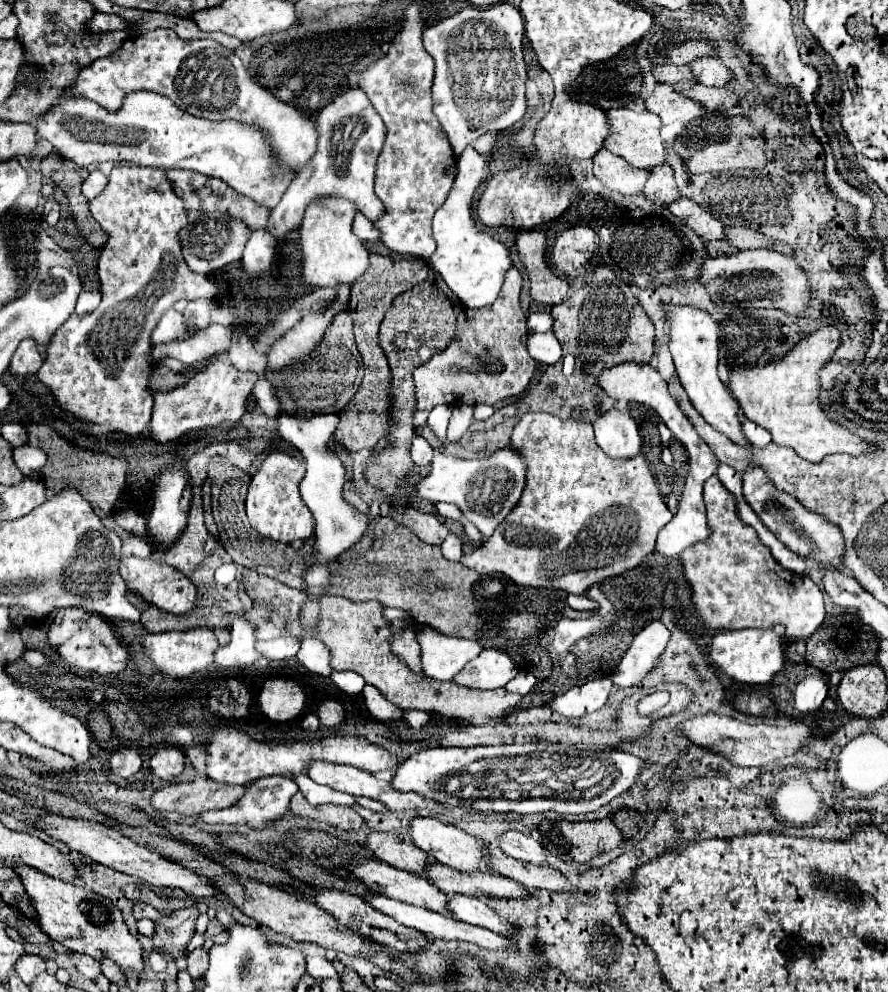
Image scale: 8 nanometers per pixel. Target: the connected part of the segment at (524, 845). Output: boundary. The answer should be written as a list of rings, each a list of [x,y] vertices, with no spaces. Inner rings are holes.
[[[506,831],[506,833],[498,835],[496,841],[498,841],[498,847],[510,857],[516,857],[520,861],[530,861],[534,865],[546,863],[542,845],[530,835],[524,835],[520,831]]]

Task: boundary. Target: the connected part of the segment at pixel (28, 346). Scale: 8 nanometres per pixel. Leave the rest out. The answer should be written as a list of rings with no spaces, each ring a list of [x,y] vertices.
[[[24,339],[24,341],[20,341],[18,349],[14,351],[8,371],[12,375],[26,377],[26,375],[34,375],[40,369],[40,365],[42,365],[42,357],[36,349],[34,339]]]

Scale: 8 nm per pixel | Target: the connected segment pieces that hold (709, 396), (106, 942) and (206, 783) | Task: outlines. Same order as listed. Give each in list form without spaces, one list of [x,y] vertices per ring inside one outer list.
[[[662,305],[666,313],[666,323],[670,327],[670,353],[674,357],[674,367],[682,387],[686,389],[696,411],[720,433],[730,437],[734,443],[750,447],[742,437],[742,427],[738,421],[738,403],[730,397],[718,377],[718,323],[710,317],[710,313],[694,307],[694,305]]]
[[[16,865],[16,873],[22,879],[26,895],[32,901],[38,927],[52,941],[62,943],[68,951],[86,953],[94,959],[110,957],[122,969],[132,969],[136,973],[142,971],[142,945],[128,931],[122,913],[108,897],[88,891],[76,883],[66,883],[46,873],[38,873],[38,869],[30,869],[28,865]]]
[[[208,777],[190,783],[168,785],[154,793],[152,807],[158,811],[178,811],[184,815],[198,815],[212,809],[234,805],[246,793],[246,785],[222,785]]]

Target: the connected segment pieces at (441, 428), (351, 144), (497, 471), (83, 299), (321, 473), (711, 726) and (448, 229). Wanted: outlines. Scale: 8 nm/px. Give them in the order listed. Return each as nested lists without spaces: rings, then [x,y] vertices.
[[[436,405],[430,415],[428,415],[428,421],[426,425],[430,427],[430,431],[436,435],[438,441],[446,441],[446,427],[448,427],[448,419],[450,419],[450,411],[452,407],[450,405]]]
[[[348,89],[332,99],[316,119],[318,147],[314,157],[296,173],[290,187],[286,189],[282,201],[272,209],[268,219],[268,231],[282,239],[288,231],[298,229],[304,219],[306,207],[314,199],[322,197],[344,197],[356,201],[362,215],[370,221],[382,215],[382,201],[374,195],[374,165],[380,155],[382,143],[386,139],[386,125],[382,117],[372,109],[370,99],[362,89]]]
[[[506,447],[490,457],[474,461],[464,461],[458,457],[436,453],[430,473],[414,485],[414,491],[432,503],[446,501],[458,505],[460,511],[466,515],[466,519],[474,523],[484,537],[490,537],[494,529],[504,521],[504,517],[516,507],[524,483],[526,483],[524,459],[514,449]]]
[[[82,291],[76,303],[76,313],[90,313],[100,305],[100,293],[98,291]]]
[[[337,412],[322,413],[313,415],[309,419],[300,419],[294,415],[286,415],[282,413],[278,417],[278,433],[282,439],[286,439],[288,443],[296,445],[298,451],[304,455],[306,459],[306,477],[300,483],[300,493],[304,503],[308,505],[308,509],[314,515],[316,521],[316,555],[318,555],[318,563],[310,569],[310,573],[306,575],[306,583],[308,583],[308,597],[310,601],[304,605],[302,609],[302,623],[306,625],[314,625],[316,617],[318,617],[318,599],[326,593],[326,587],[330,583],[330,571],[328,571],[328,563],[334,561],[340,553],[344,553],[346,549],[350,549],[356,541],[360,541],[362,533],[368,527],[368,519],[377,517],[380,512],[380,503],[373,501],[369,507],[368,515],[356,511],[352,505],[348,505],[342,497],[342,489],[344,489],[344,475],[346,469],[340,461],[340,457],[328,449],[328,441],[336,431],[336,425],[340,421],[340,415]]]
[[[704,713],[696,715],[676,727],[676,735],[686,737],[690,743],[708,749],[712,753],[718,753],[726,757],[732,765],[738,767],[752,767],[752,765],[766,765],[774,759],[790,757],[794,755],[800,747],[802,741],[808,739],[810,727],[806,723],[792,723],[788,727],[774,727],[774,725],[750,725],[744,721],[738,721],[734,717],[726,715],[716,715],[716,713]]]
[[[468,145],[462,151],[462,157],[458,157],[458,175],[454,187],[446,203],[434,215],[434,239],[438,243],[438,249],[428,259],[428,263],[442,275],[446,285],[466,308],[491,305],[498,297],[504,275],[513,266],[509,249],[505,249],[503,243],[492,239],[484,231],[480,231],[474,219],[470,219],[472,217],[470,201],[476,187],[482,181],[482,169],[484,169],[484,159],[478,155],[478,151],[472,145]]]

